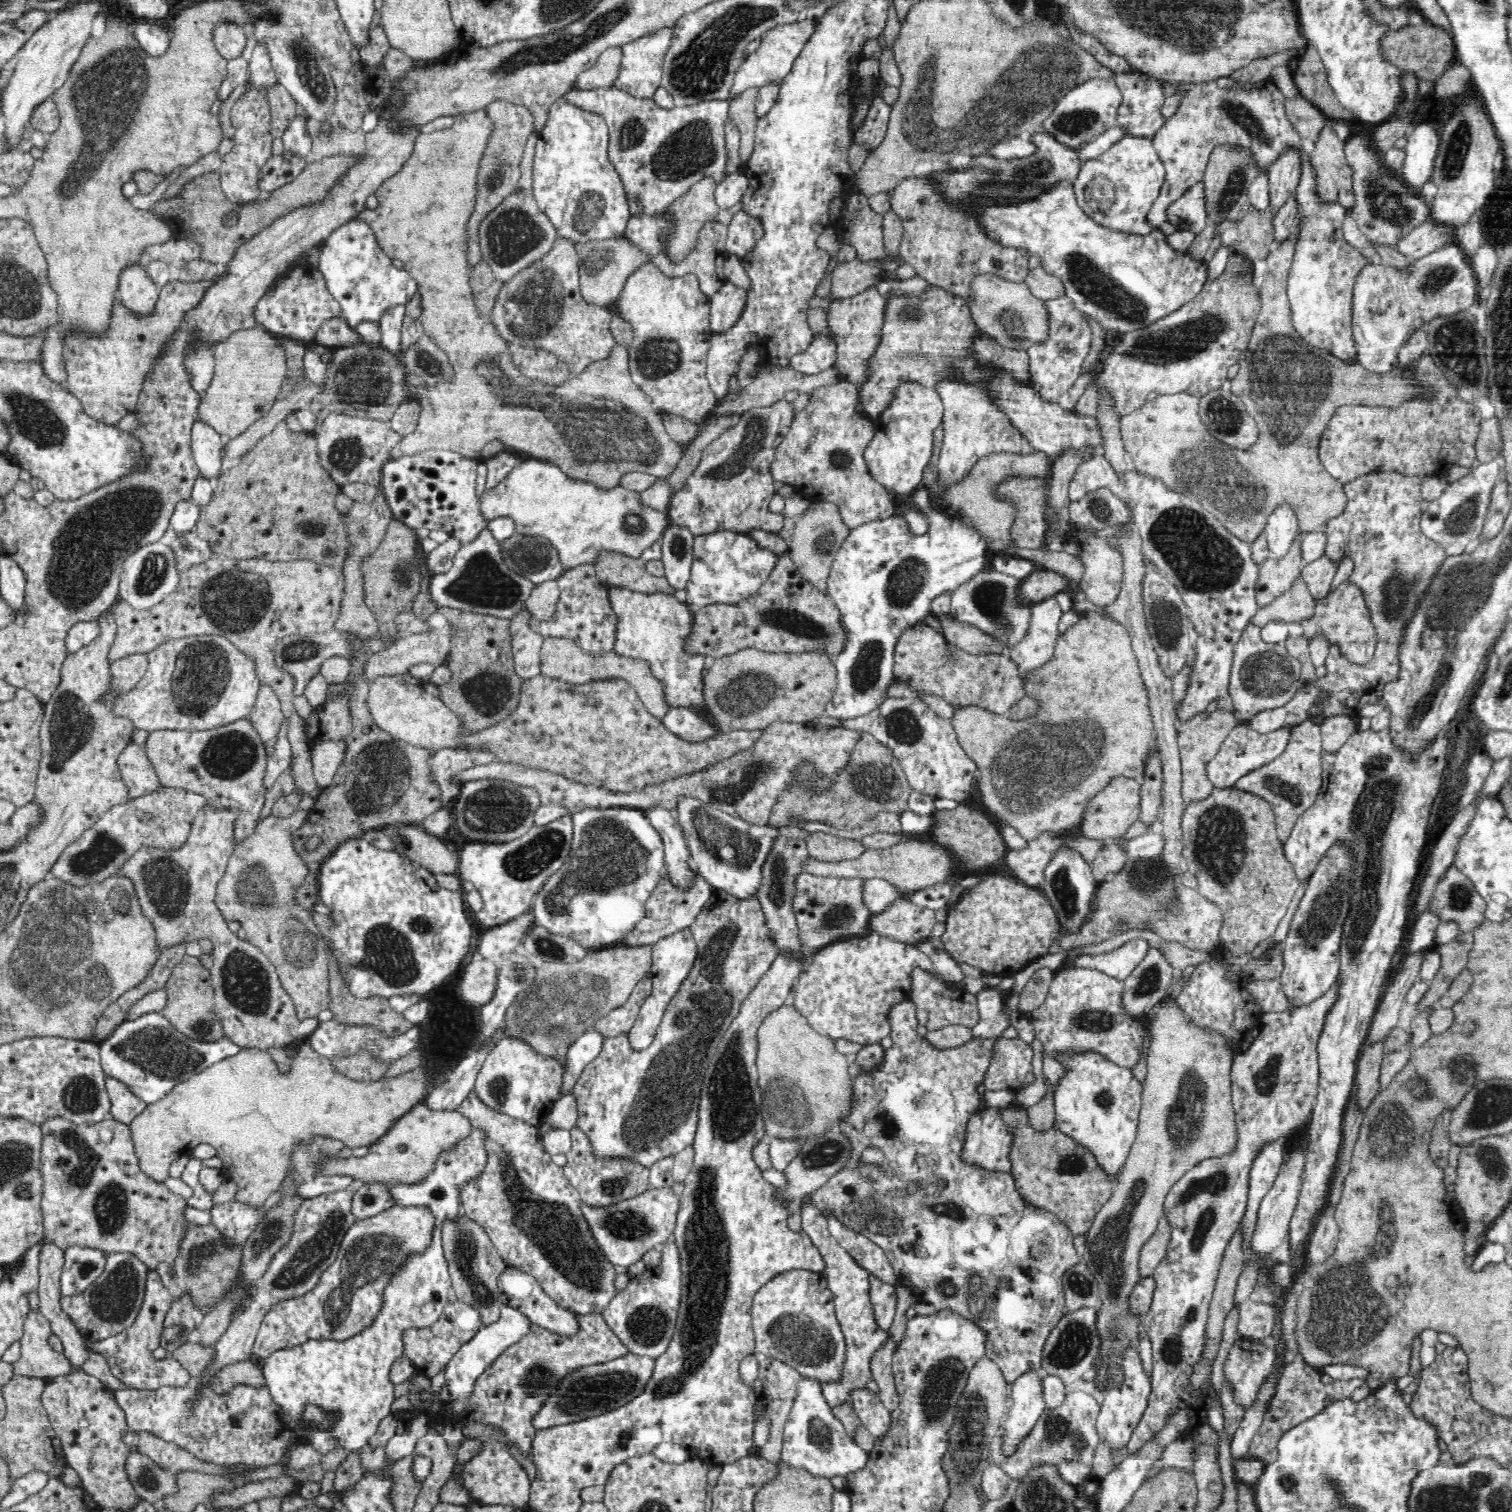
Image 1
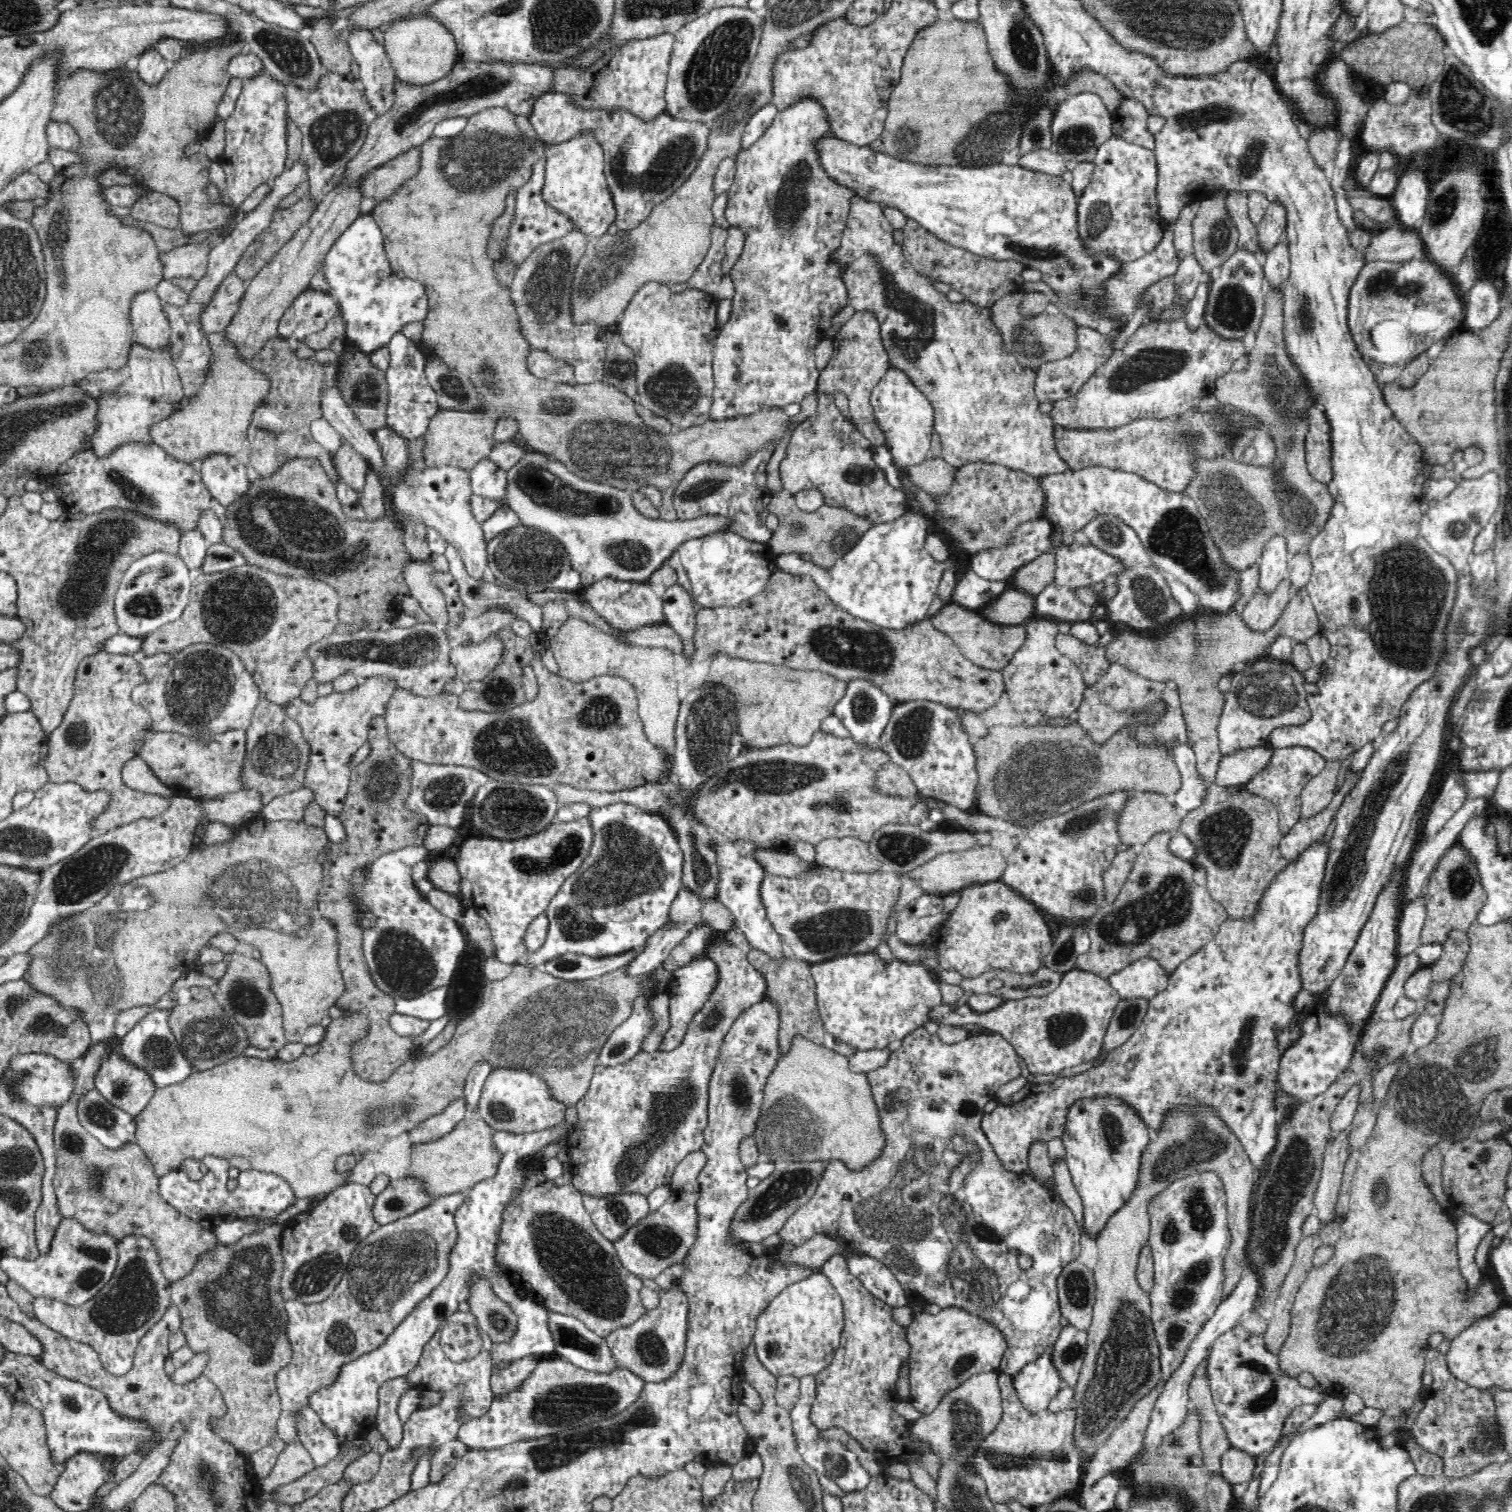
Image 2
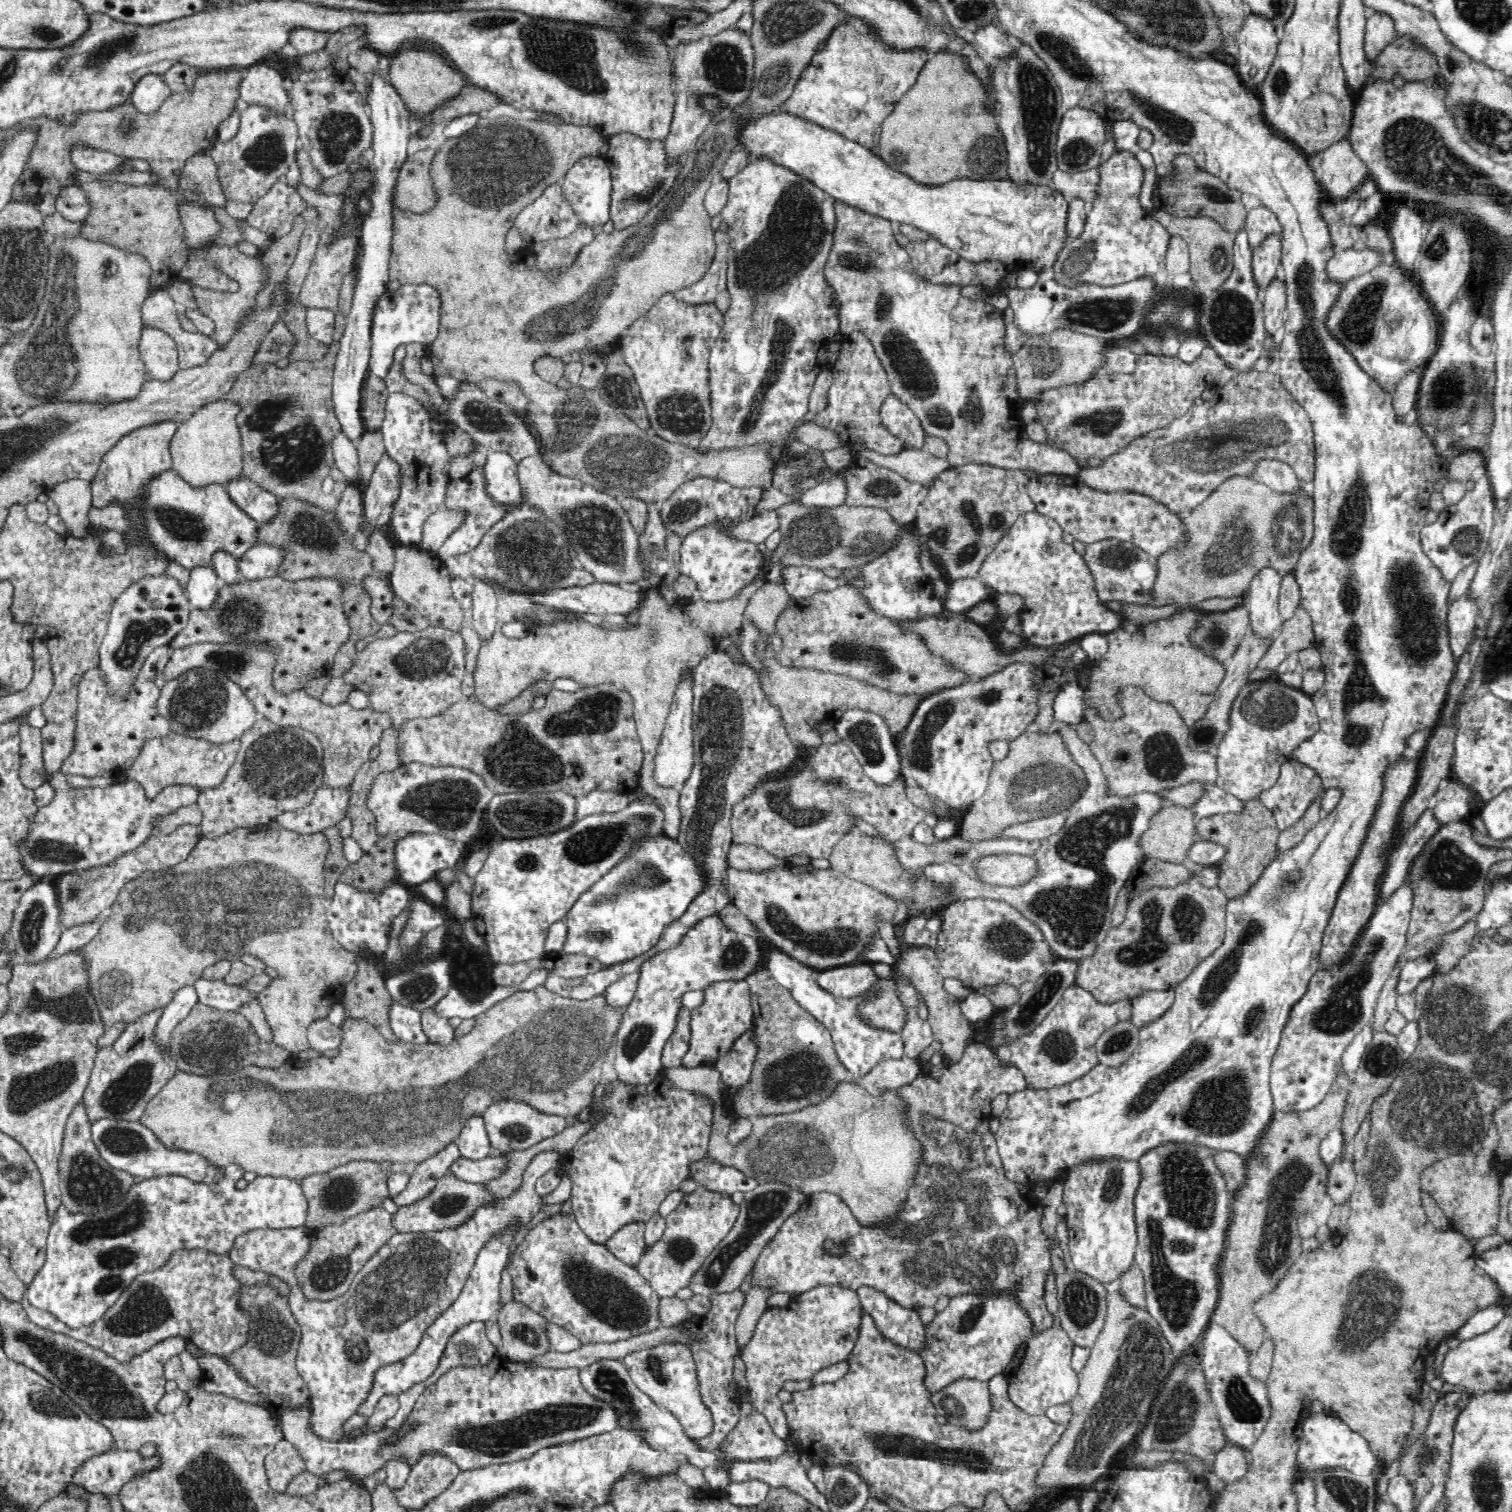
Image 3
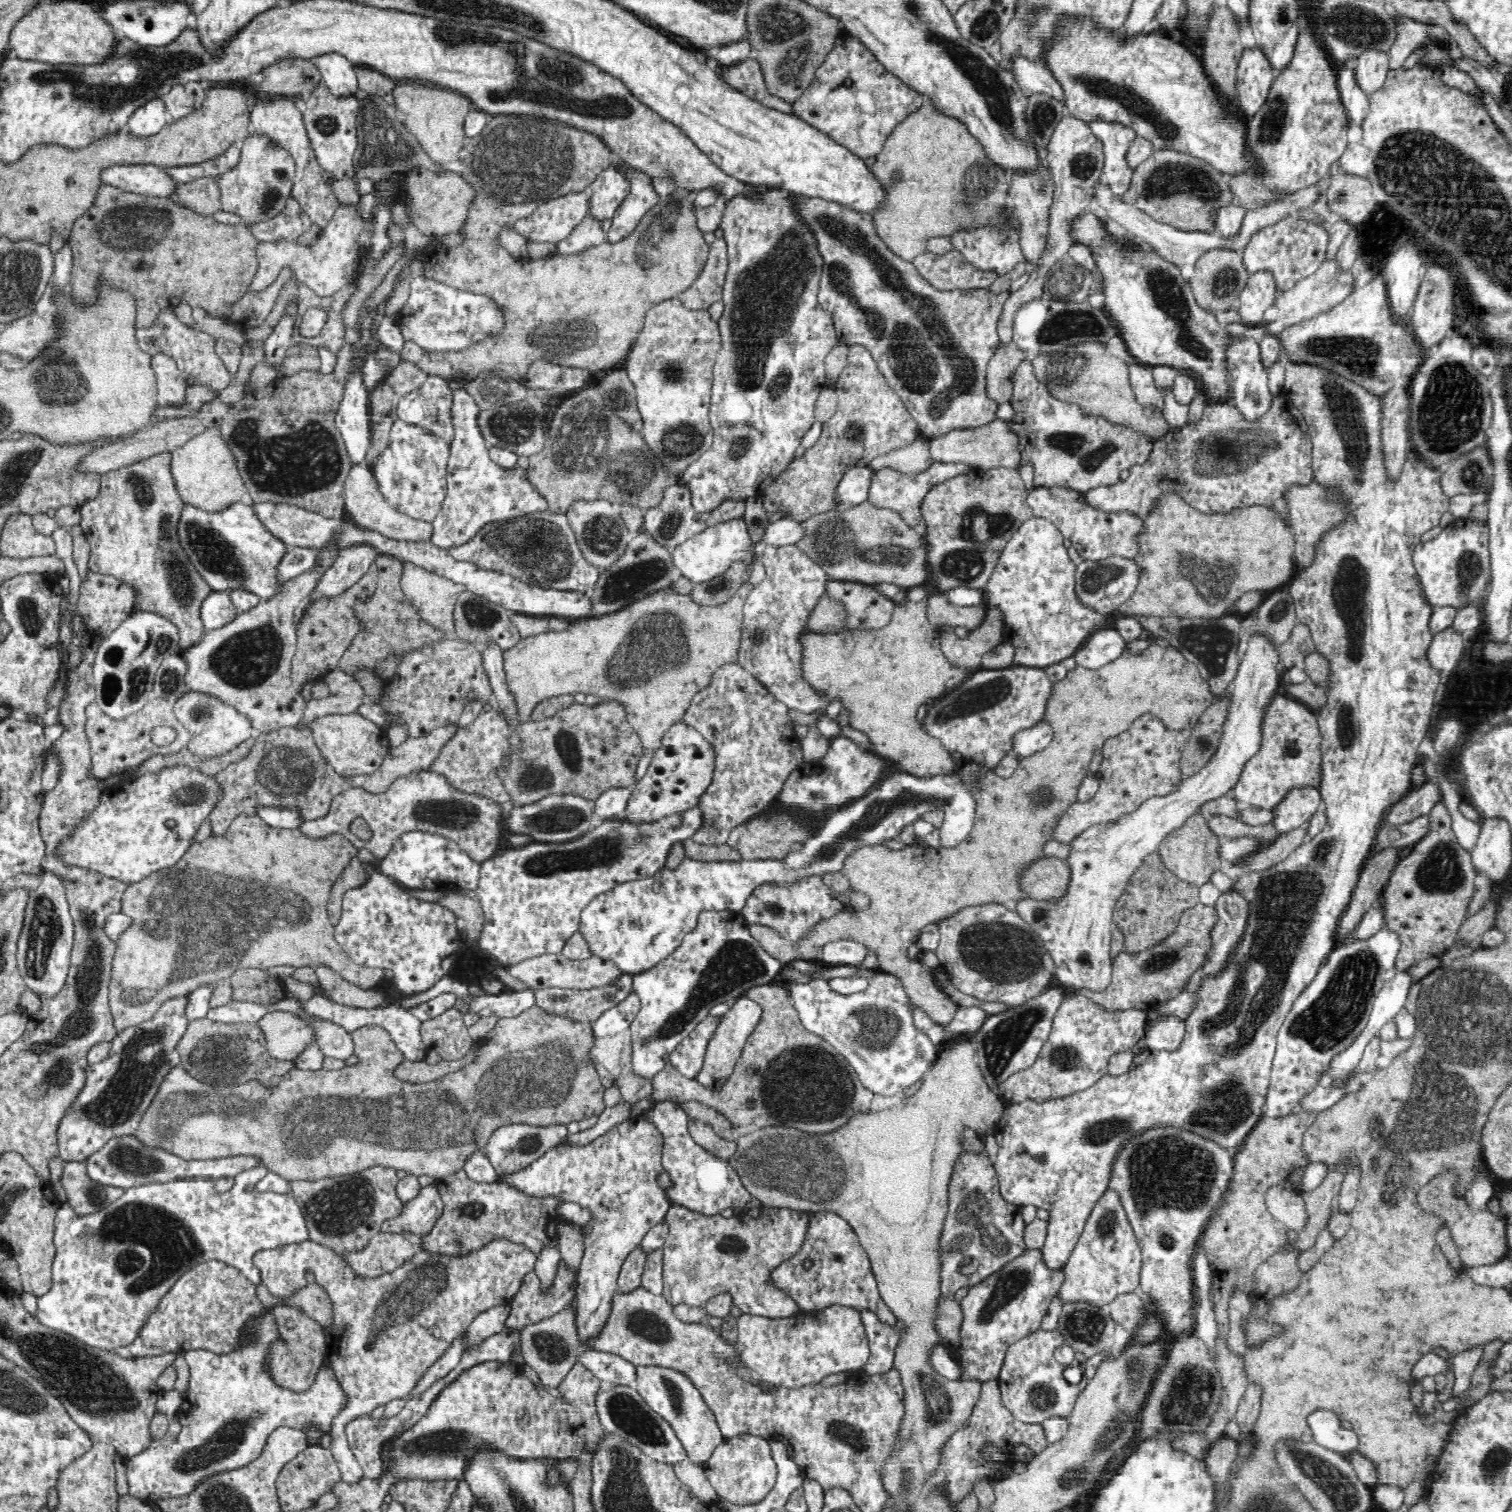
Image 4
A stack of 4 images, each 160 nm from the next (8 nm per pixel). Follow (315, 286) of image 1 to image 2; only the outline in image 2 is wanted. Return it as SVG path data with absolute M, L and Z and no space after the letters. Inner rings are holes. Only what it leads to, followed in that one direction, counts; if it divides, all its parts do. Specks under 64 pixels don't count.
M306 288L295 298L294 302L288 306L286 313L279 321L277 329L278 336L292 342L305 340L312 334L320 333L326 329L327 323L340 311L337 302L330 296L318 289Z

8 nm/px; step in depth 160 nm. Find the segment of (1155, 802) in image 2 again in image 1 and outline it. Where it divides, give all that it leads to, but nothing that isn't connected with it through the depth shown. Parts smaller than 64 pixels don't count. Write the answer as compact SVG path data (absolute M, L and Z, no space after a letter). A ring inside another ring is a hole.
M1114 776L1110 782L1093 796L1084 818L1078 824L1078 832L1089 839L1112 841L1124 837L1141 814L1141 784L1136 779Z

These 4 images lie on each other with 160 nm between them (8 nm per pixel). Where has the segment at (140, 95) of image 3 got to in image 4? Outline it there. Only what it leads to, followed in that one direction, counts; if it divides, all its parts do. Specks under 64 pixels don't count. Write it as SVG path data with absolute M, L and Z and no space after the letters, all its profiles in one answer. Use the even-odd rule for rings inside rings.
M154 98L132 113L126 127L136 135L147 136L159 132L169 120L169 112L163 99Z

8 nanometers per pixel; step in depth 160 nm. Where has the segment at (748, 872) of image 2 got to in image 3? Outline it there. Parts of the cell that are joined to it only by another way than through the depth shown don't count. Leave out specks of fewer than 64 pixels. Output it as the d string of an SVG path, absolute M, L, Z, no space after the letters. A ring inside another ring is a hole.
M768 946L765 964L777 983L788 988L798 1003L804 1005L830 1031L838 1058L856 1078L866 1076L870 1068L878 1066L884 1060L905 1058L904 1043L900 1034L888 1030L871 1030L865 1022L859 1020L855 1008L863 1001L863 998L853 1000L833 998L815 982L814 975L811 974L815 969L798 962L776 946L774 948Z

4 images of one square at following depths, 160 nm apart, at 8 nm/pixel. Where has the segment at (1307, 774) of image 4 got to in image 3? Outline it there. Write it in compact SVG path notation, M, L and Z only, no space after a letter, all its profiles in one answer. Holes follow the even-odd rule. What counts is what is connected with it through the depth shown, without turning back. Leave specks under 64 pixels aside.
M1252 682L1248 686L1242 686L1238 696L1231 702L1227 712L1227 729L1223 732L1222 741L1218 744L1216 757L1216 785L1222 791L1243 800L1251 798L1259 799L1263 790L1270 789L1278 781L1280 764L1284 759L1290 759L1291 748L1295 747L1306 737L1310 737L1319 728L1319 716L1316 712L1313 700L1306 694L1292 690L1280 682Z

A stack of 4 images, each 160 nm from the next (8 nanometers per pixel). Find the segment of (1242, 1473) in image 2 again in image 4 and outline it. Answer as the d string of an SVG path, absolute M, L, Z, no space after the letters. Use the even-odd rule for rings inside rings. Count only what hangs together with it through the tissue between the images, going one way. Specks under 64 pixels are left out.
M1224 1435L1210 1446L1204 1461L1210 1476L1219 1483L1229 1478L1236 1457L1237 1441Z

